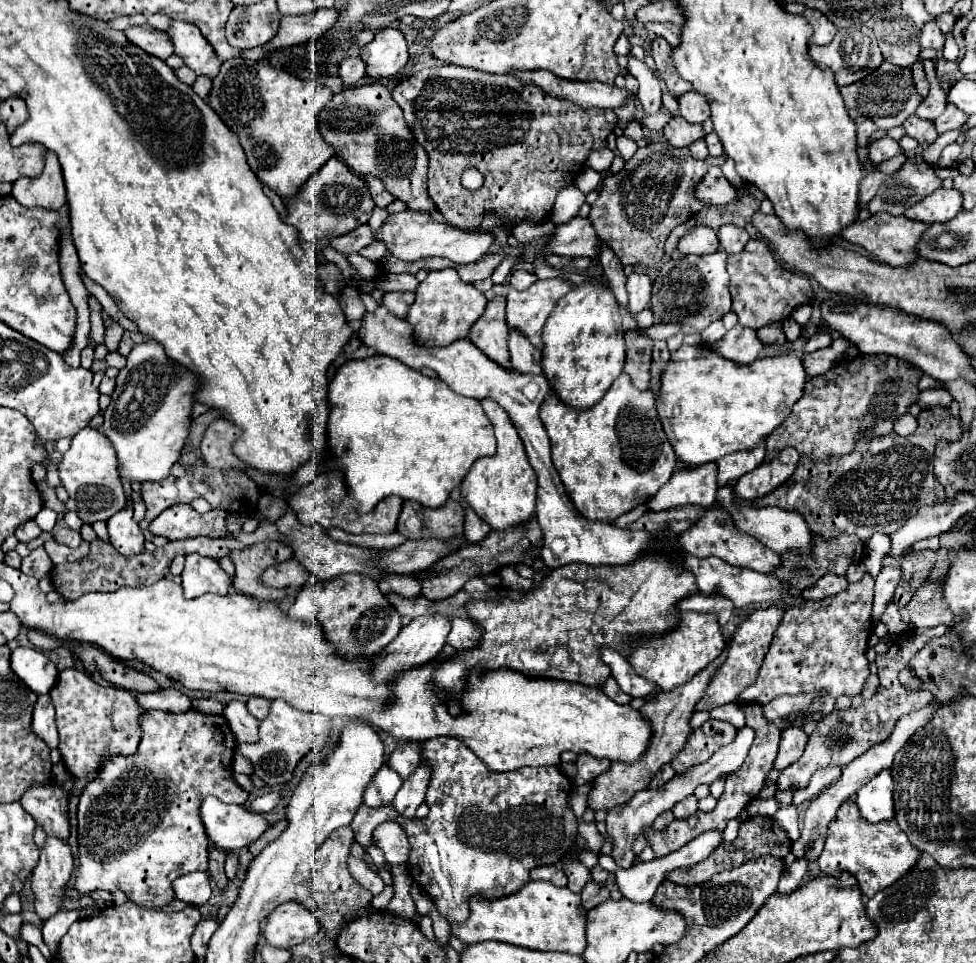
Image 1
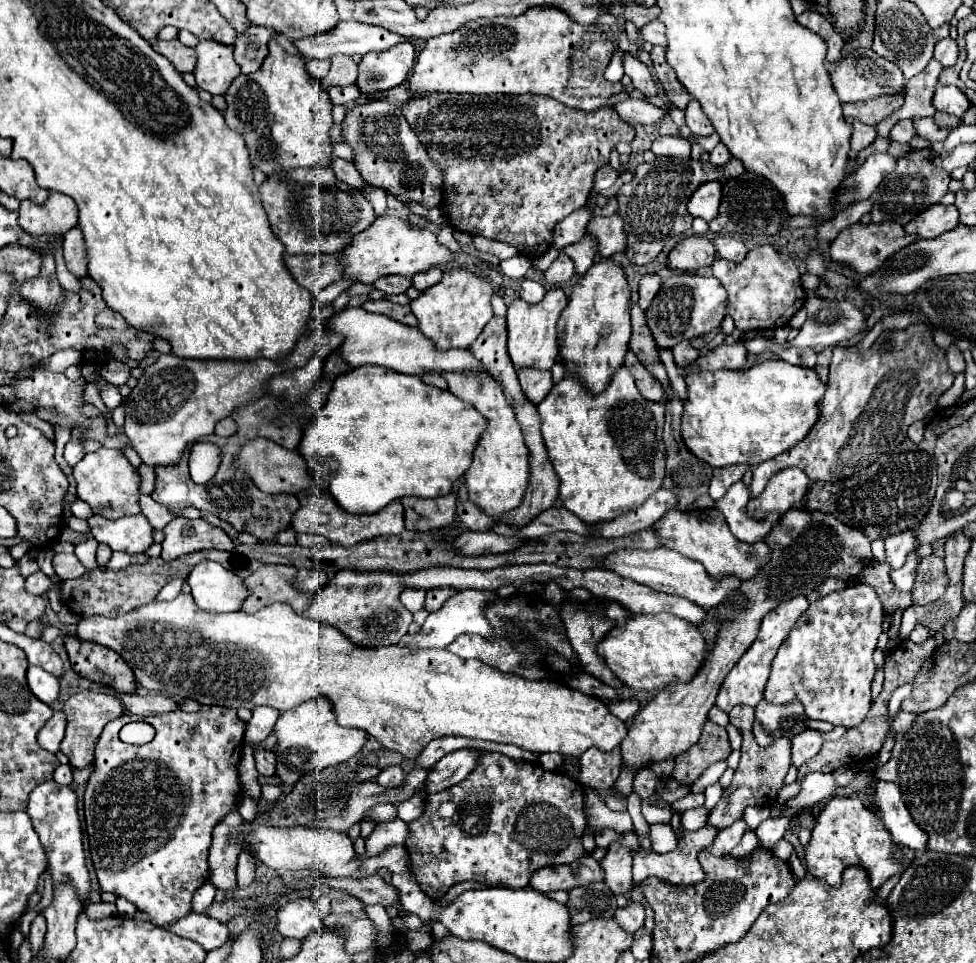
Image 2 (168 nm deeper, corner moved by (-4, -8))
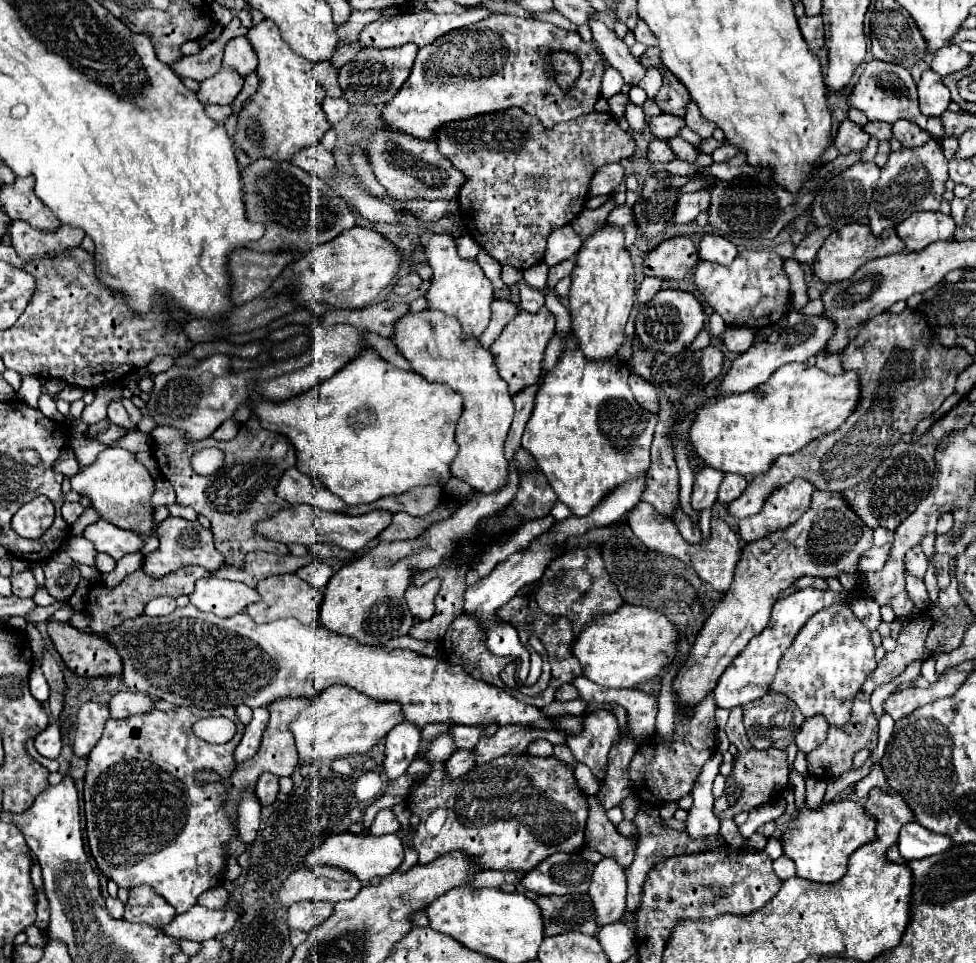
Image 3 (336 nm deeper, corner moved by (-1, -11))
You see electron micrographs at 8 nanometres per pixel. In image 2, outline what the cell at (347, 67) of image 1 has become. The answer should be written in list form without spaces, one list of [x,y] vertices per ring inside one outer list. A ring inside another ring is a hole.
[[[347,85],[347,87],[331,87],[329,89],[329,97],[331,97],[331,103],[333,105],[353,105],[355,99],[361,97],[357,85]]]

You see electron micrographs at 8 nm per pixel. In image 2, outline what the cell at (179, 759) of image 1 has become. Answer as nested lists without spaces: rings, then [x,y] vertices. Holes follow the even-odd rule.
[[[201,707],[195,713],[185,713],[185,711],[177,709],[177,711],[155,715],[155,717],[135,717],[135,715],[125,713],[105,725],[105,729],[97,741],[97,749],[95,749],[95,761],[93,761],[95,769],[93,769],[87,789],[85,789],[85,827],[87,827],[89,851],[91,851],[91,859],[95,865],[95,873],[97,873],[101,891],[111,891],[119,897],[129,899],[131,903],[135,903],[137,909],[145,911],[151,917],[151,923],[155,923],[159,927],[167,927],[171,921],[177,921],[179,917],[185,917],[187,913],[193,911],[191,909],[193,893],[209,879],[207,855],[209,855],[209,847],[211,847],[211,831],[221,821],[221,817],[225,817],[225,813],[235,809],[235,799],[239,793],[237,765],[239,765],[239,757],[241,757],[241,749],[243,749],[243,733],[245,733],[245,723],[237,717],[237,711],[229,709],[229,707]],[[131,721],[147,721],[149,725],[153,725],[157,731],[155,739],[147,745],[123,743],[119,739],[119,731],[123,725],[127,725]]]

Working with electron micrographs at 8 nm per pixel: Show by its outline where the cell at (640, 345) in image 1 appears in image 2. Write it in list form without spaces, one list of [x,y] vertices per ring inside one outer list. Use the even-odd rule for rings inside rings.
[[[629,351],[625,357],[625,367],[631,371],[631,375],[635,377],[637,389],[641,391],[641,395],[649,401],[663,401],[663,387],[659,385],[659,381],[655,381],[655,377],[651,377],[651,373],[647,373],[647,369],[643,369],[643,365],[639,363],[639,359]]]

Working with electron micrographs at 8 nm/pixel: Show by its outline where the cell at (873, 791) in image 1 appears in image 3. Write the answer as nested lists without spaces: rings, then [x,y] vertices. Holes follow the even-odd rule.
[[[916,822],[904,824],[900,830],[900,838],[898,838],[900,854],[906,860],[940,854],[940,852],[948,850],[950,846],[952,846],[952,840],[948,836],[928,832],[926,828],[920,828],[920,824],[916,824]]]

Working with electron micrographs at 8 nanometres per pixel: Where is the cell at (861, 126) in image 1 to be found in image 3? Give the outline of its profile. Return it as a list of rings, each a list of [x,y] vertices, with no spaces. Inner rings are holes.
[[[844,120],[838,128],[834,146],[840,150],[840,154],[848,154],[854,150],[864,150],[868,140],[870,140],[870,136],[862,130],[862,126],[852,124],[850,120]]]

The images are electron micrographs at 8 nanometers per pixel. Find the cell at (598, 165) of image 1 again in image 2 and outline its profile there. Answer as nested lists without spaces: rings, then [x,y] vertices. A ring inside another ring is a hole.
[[[611,165],[599,169],[595,173],[595,191],[605,191],[605,189],[613,187],[617,183],[617,177],[619,177],[619,173]]]

